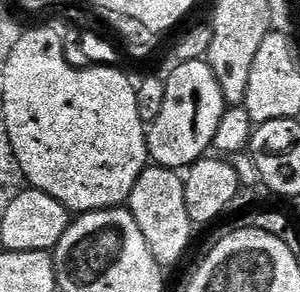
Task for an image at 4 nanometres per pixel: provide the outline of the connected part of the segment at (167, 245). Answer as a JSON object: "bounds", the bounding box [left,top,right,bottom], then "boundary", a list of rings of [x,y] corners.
{"bounds":[127,167,195,264],"boundary":[[[146,167],[139,182],[135,182],[135,190],[131,190],[127,207],[135,222],[139,222],[139,230],[143,230],[143,238],[147,238],[147,246],[151,246],[151,254],[155,254],[158,264],[177,264],[184,258],[195,225],[191,214],[187,214],[184,179],[174,169]]]}

